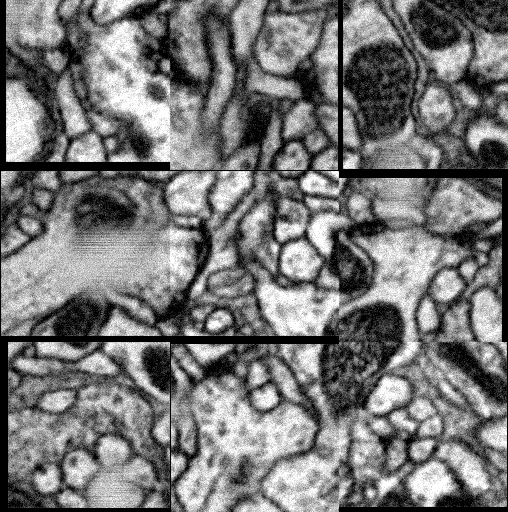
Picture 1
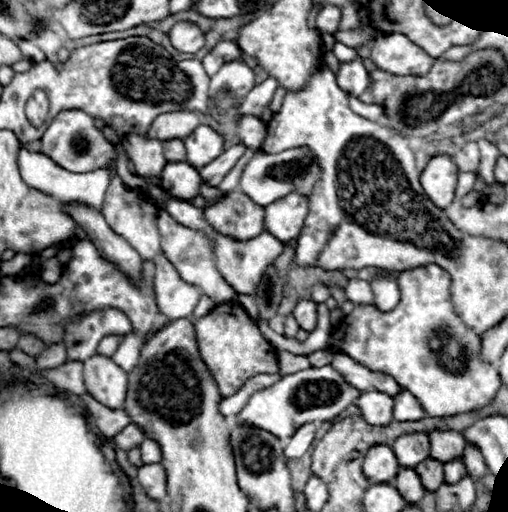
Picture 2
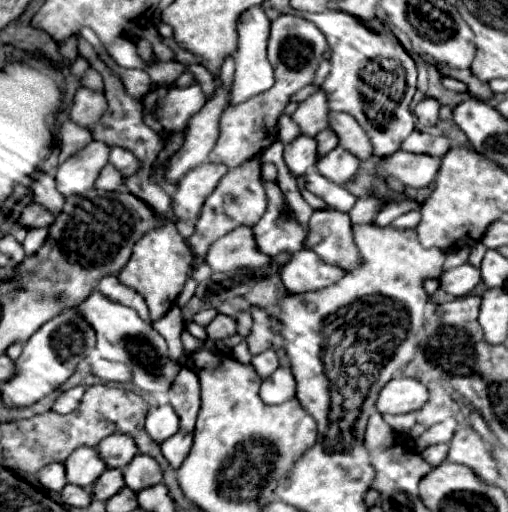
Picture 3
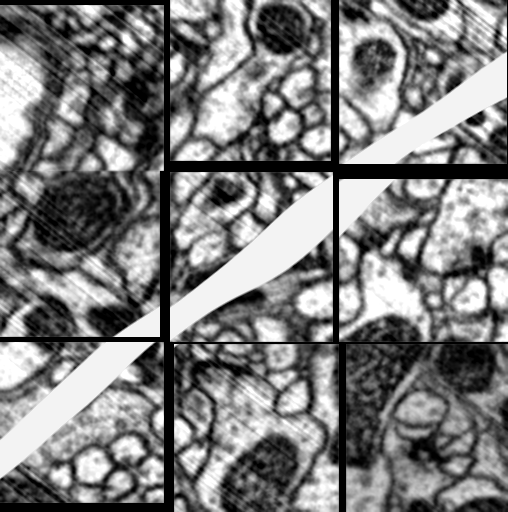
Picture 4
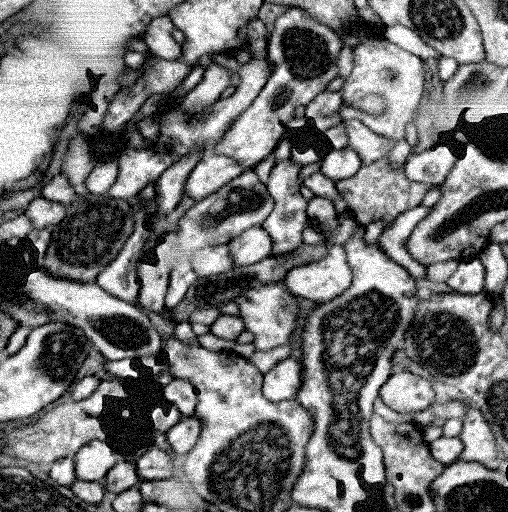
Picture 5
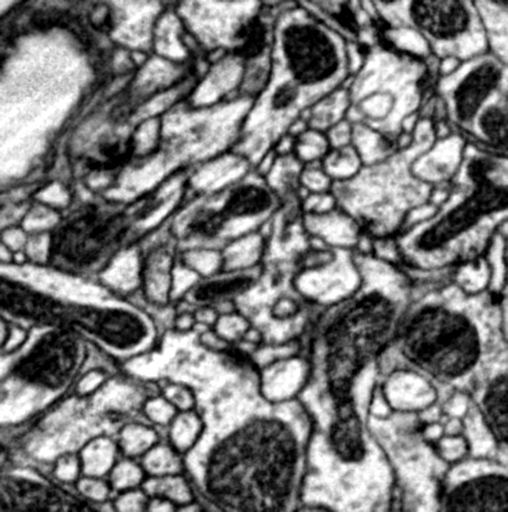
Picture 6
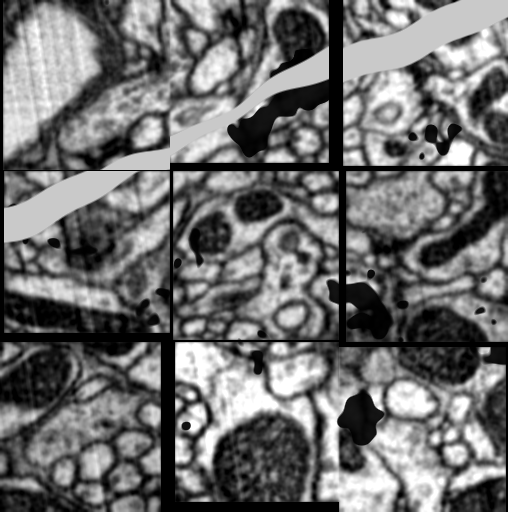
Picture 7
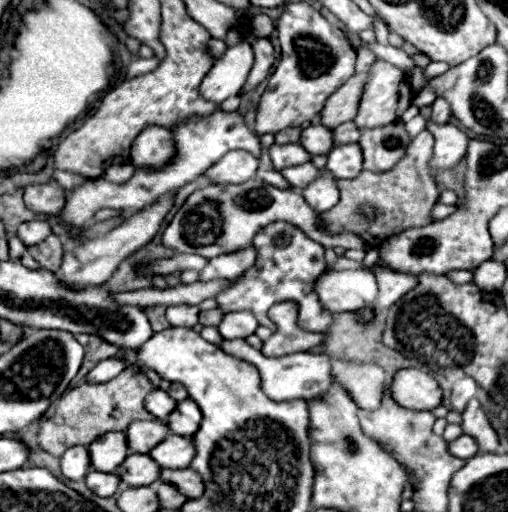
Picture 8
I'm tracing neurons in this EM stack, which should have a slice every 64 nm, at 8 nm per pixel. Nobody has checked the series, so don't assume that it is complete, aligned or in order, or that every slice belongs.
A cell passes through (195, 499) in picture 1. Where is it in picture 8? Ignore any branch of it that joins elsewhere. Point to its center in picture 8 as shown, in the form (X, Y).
(254, 453)

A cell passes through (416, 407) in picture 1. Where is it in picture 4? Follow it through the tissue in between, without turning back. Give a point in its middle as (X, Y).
(451, 427)

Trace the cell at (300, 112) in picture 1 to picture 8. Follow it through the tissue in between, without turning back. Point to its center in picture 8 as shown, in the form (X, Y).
(343, 106)

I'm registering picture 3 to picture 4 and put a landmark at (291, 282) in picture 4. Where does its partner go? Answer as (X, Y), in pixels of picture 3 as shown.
(281, 260)

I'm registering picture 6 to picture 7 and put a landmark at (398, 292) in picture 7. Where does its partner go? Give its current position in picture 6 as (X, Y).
(388, 285)

